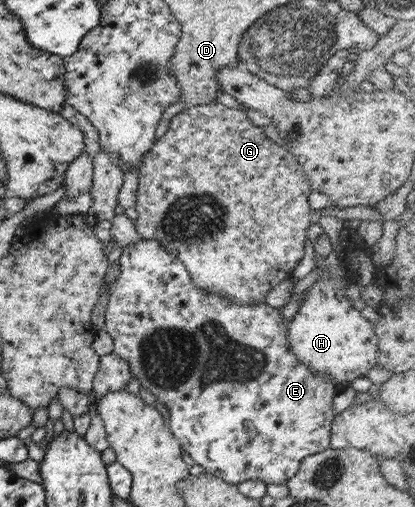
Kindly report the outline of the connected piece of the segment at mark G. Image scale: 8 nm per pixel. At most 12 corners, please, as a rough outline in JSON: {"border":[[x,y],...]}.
{"border":[[217,103],[141,160],[140,238],[239,305],[318,219],[289,150]]}

